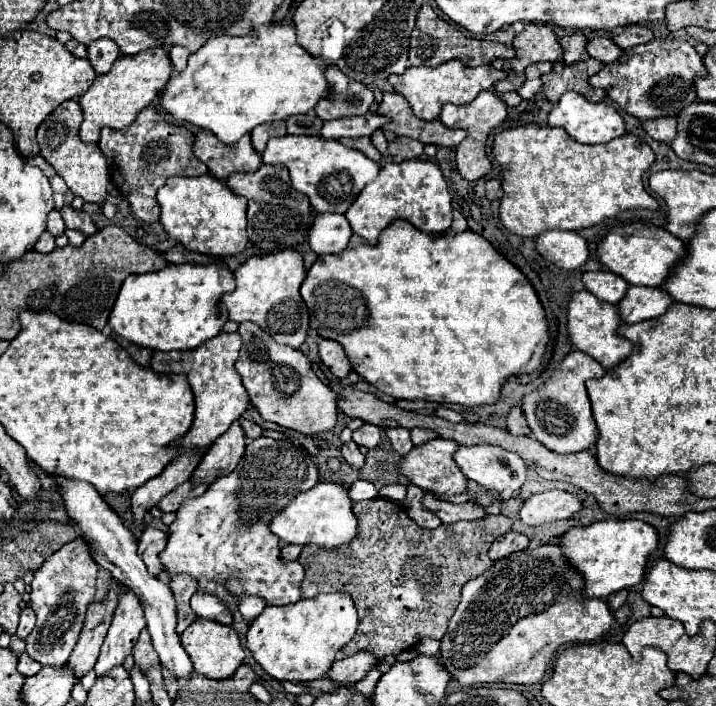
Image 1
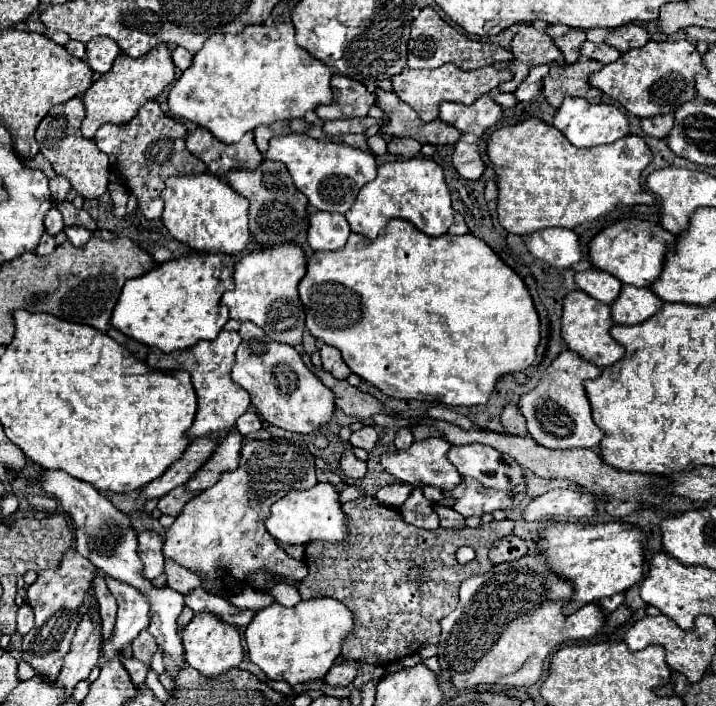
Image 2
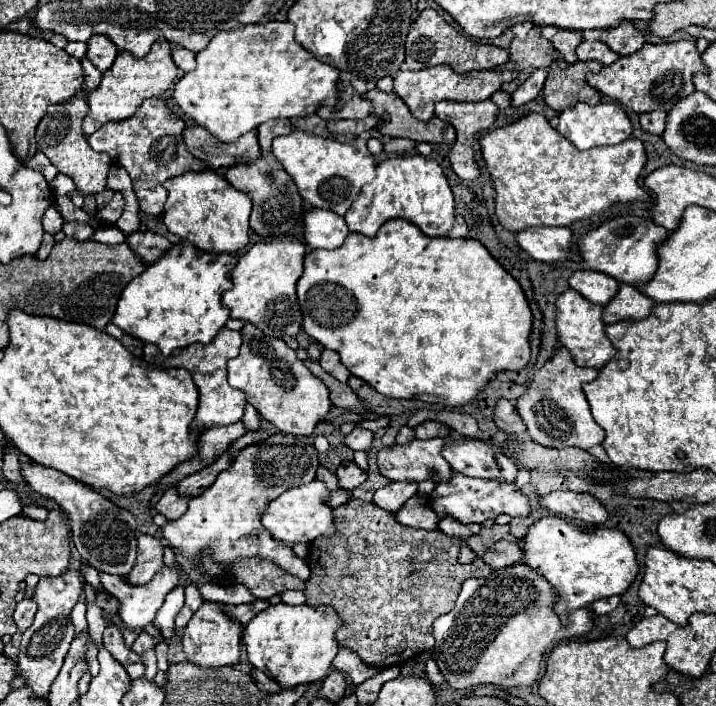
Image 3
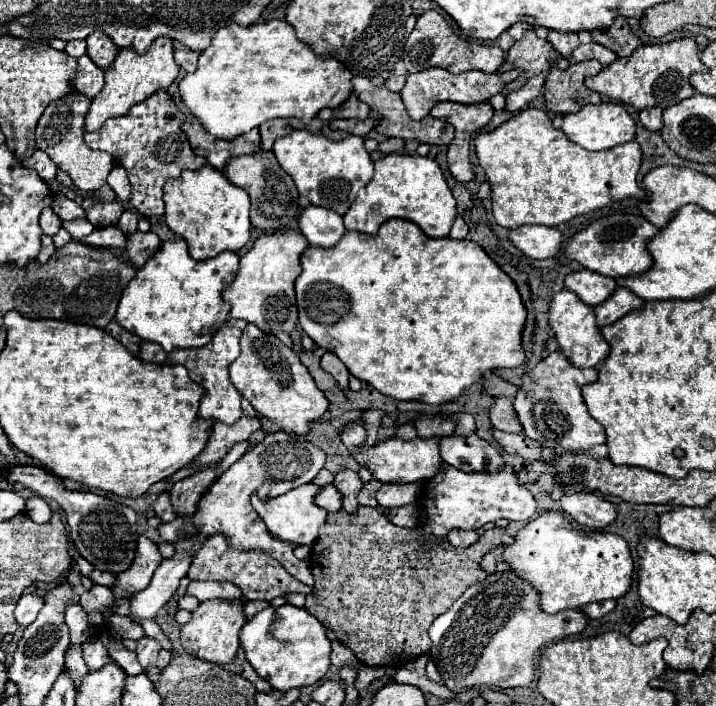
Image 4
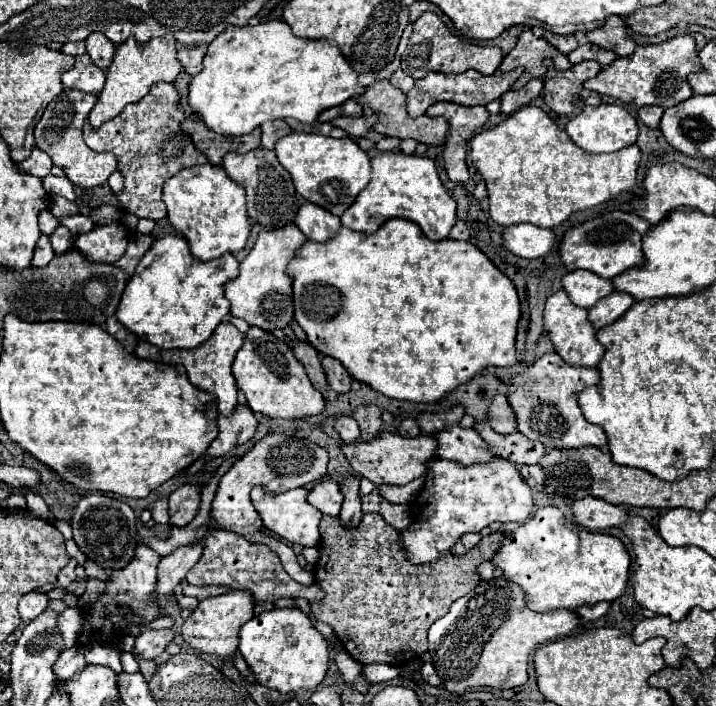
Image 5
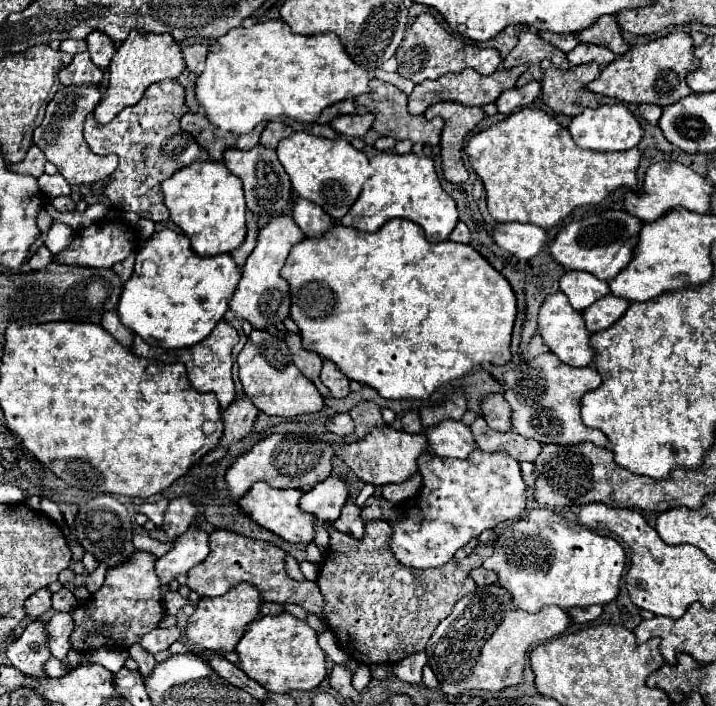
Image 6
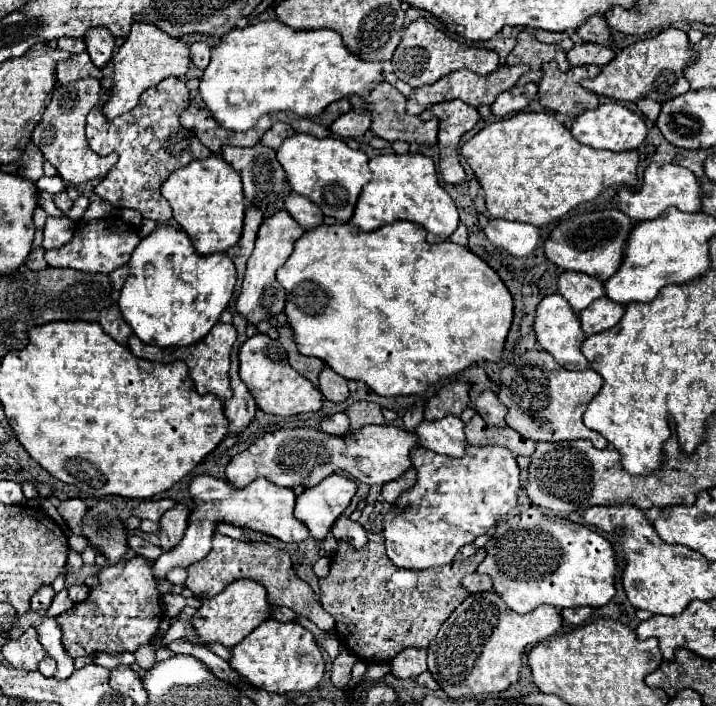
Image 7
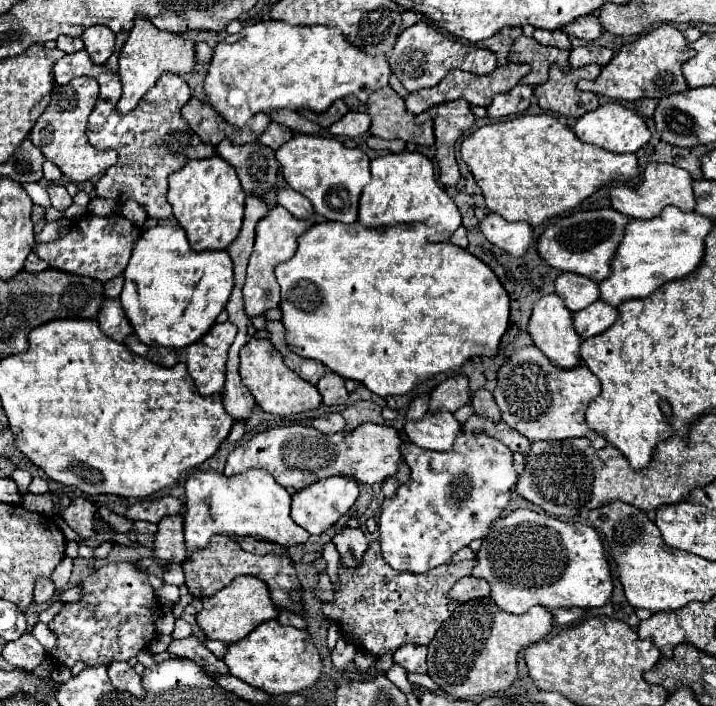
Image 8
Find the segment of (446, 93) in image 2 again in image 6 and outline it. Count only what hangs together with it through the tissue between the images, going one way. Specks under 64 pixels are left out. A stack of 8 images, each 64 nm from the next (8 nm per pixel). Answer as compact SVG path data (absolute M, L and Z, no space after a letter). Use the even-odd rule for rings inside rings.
M514 66L510 70L500 68L490 76L482 76L482 74L468 68L468 70L462 70L460 74L444 74L438 80L426 80L426 82L418 84L414 88L414 92L408 96L408 112L410 114L424 114L424 110L428 106L442 102L442 100L456 100L456 102L466 104L466 106L486 106L486 104L494 102L504 90L514 88L518 76L524 72L526 72L526 66ZM450 76L456 76L456 78L450 78Z

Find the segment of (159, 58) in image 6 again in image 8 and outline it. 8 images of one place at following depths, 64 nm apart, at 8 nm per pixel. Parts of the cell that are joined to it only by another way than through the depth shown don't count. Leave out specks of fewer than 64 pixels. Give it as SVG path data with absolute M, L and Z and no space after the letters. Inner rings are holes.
M138 16L134 20L134 28L130 38L126 40L120 54L120 78L122 78L122 98L118 102L118 112L130 112L136 108L140 98L156 84L158 76L164 72L176 72L180 76L192 72L196 58L196 48L192 40L182 38L180 34L172 34L166 30L158 30L148 18Z

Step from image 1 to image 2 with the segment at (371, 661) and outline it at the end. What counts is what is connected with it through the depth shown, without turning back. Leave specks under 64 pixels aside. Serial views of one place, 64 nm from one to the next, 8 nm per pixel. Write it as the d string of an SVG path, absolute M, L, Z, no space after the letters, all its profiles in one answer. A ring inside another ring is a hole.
M346 660L344 664L334 664L332 670L326 674L324 682L328 686L348 686L356 678L358 666L360 666L360 662L356 662L356 660Z

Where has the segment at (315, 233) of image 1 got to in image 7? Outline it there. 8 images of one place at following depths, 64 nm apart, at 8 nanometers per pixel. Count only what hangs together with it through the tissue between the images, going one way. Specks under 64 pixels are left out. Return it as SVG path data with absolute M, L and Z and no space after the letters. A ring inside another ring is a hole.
M290 192L286 198L284 198L284 206L286 210L290 212L290 216L300 224L304 226L306 230L314 228L314 226L320 226L324 216L320 212L320 208L316 204L312 204L308 198L296 194L296 192Z

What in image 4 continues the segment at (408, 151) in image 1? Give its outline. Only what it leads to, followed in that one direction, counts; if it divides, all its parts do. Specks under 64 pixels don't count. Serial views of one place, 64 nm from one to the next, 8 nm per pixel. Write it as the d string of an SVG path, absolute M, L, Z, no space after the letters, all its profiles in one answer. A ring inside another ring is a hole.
M386 138L378 144L378 150L382 154L390 154L390 152L404 152L404 140L402 138Z

